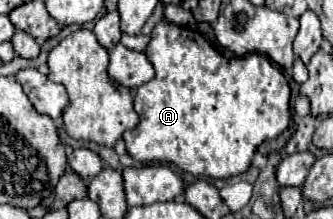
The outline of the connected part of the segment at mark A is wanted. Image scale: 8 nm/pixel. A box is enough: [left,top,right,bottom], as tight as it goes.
[124,22,290,178]

